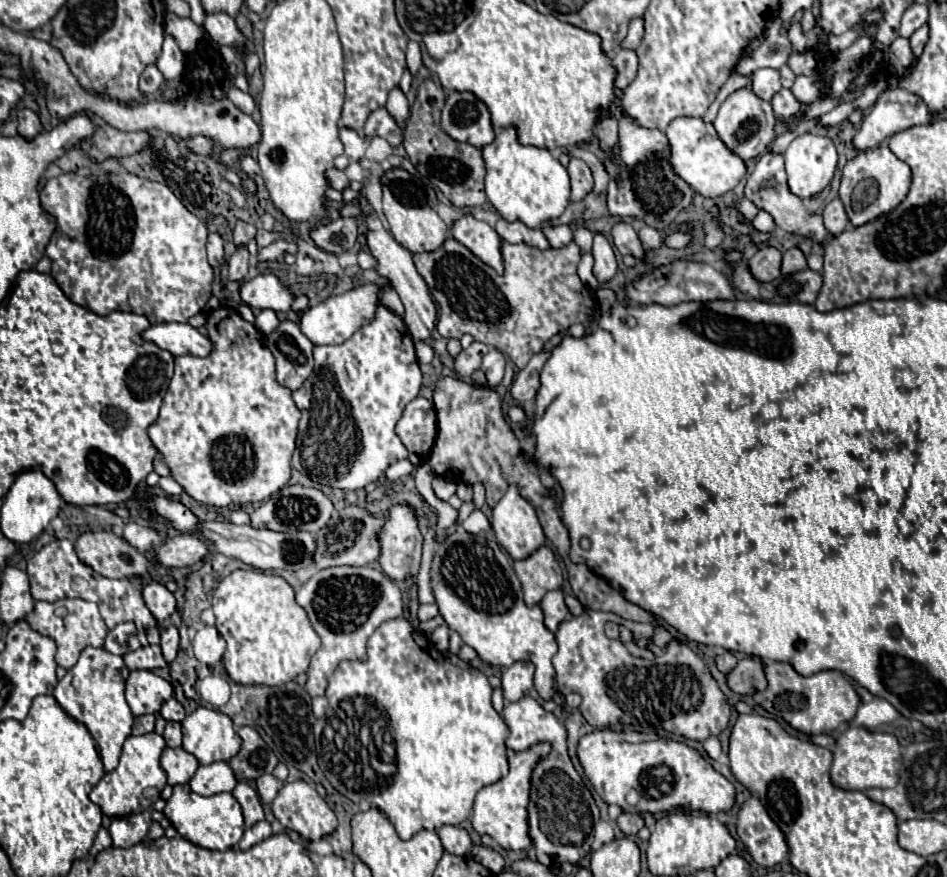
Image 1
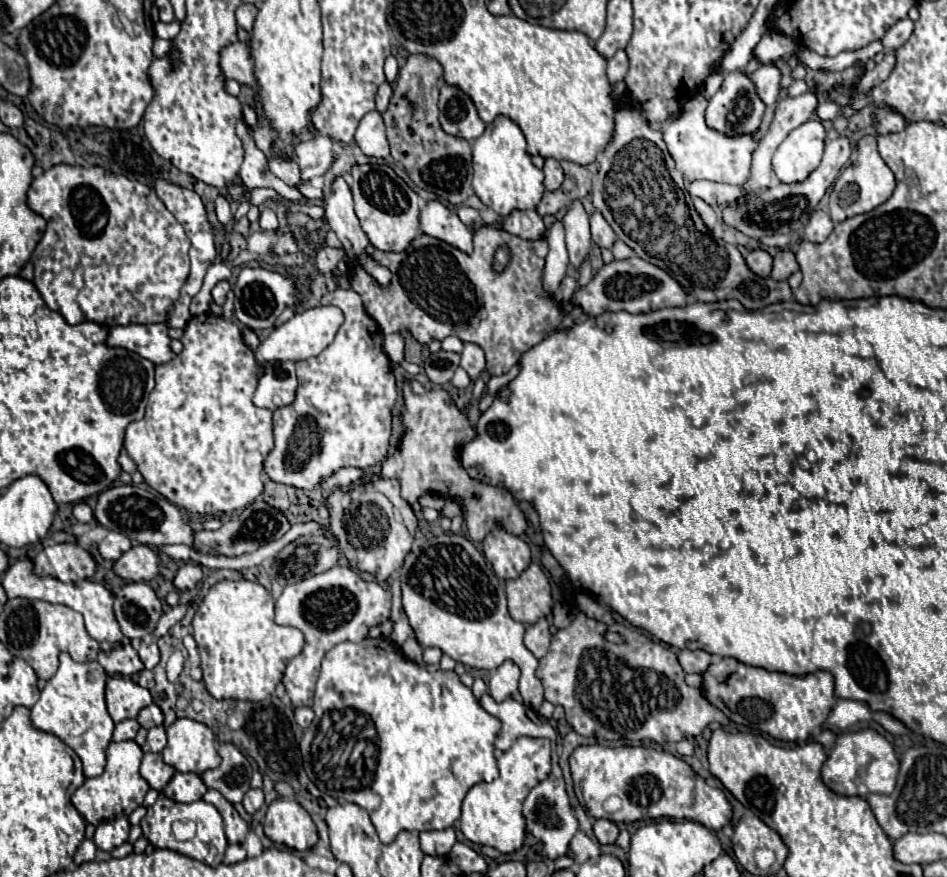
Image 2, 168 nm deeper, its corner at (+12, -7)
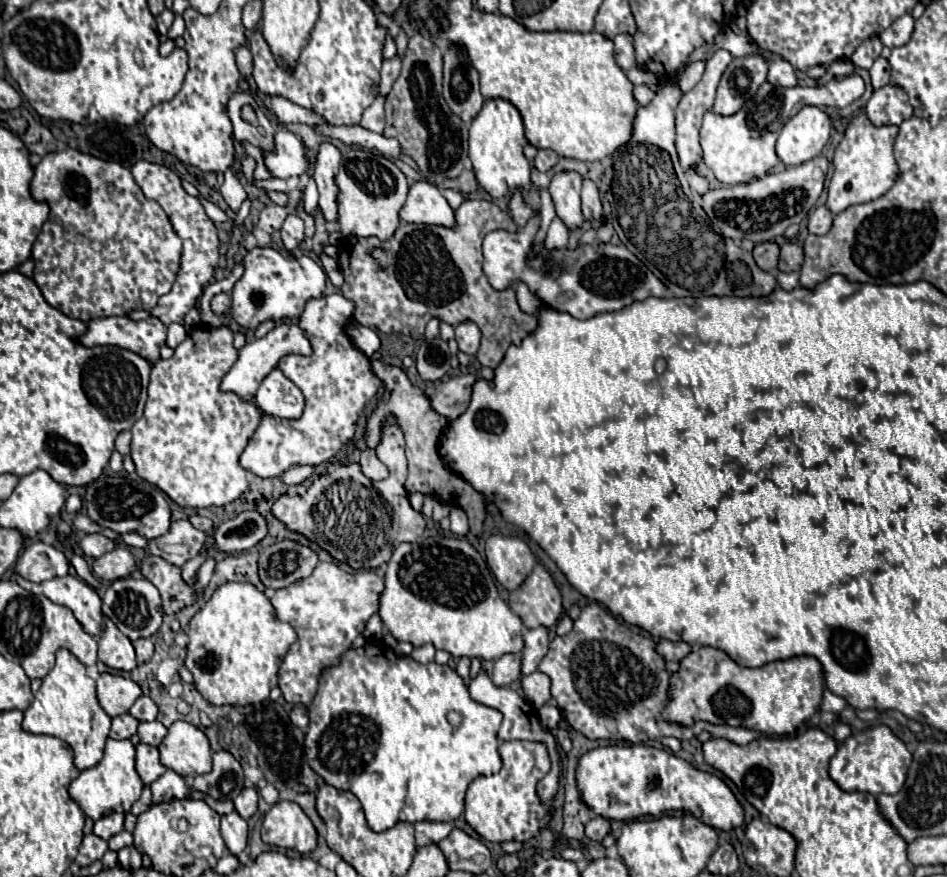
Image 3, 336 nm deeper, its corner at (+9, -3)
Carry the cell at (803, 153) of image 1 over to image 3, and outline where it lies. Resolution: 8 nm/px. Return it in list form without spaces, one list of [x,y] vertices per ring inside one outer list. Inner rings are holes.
[[[817,106],[801,108],[787,120],[777,138],[777,156],[787,166],[815,158],[829,140],[831,118]]]

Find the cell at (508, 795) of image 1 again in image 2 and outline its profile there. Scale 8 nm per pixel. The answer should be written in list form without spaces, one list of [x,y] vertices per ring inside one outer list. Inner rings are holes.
[[[528,736],[518,738],[512,744],[512,748],[498,758],[498,768],[500,768],[498,780],[490,784],[482,782],[468,790],[462,802],[460,830],[474,844],[492,846],[502,854],[514,854],[526,838],[522,802],[530,788],[534,788],[540,780],[548,778],[550,774],[550,740]]]

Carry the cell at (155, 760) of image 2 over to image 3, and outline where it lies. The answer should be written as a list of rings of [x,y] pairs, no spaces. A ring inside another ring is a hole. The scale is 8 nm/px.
[[[149,744],[135,746],[135,770],[141,776],[143,784],[155,782],[167,768],[159,762],[159,750]]]

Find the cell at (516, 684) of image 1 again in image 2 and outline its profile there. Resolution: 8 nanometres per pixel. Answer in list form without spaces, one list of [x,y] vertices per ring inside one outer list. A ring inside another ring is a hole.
[[[508,660],[490,674],[488,694],[494,700],[502,702],[502,700],[506,700],[518,692],[518,680],[520,680],[520,668]]]

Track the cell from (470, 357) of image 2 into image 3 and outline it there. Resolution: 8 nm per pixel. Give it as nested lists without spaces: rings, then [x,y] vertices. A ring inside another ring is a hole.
[[[465,320],[461,324],[455,326],[455,340],[459,344],[459,350],[475,356],[479,350],[479,340],[481,340],[481,332],[477,330],[477,324],[473,324],[471,320]]]

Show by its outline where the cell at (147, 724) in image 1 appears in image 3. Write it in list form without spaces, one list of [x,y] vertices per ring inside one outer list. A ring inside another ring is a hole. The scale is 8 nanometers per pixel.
[[[121,714],[121,716],[115,716],[111,720],[111,732],[109,732],[109,738],[113,740],[123,740],[123,738],[131,738],[133,734],[137,734],[137,720],[131,716],[131,714]]]

